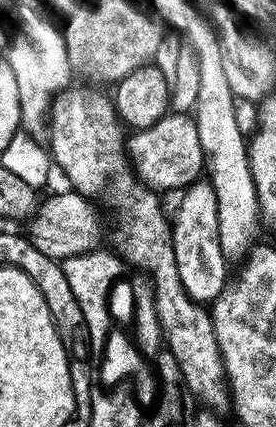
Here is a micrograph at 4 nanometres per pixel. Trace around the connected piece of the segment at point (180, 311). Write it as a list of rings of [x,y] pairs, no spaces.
[[[70,85],[53,96],[49,106],[47,120],[47,151],[55,164],[56,170],[65,174],[65,179],[72,190],[78,191],[90,201],[106,203],[113,210],[113,243],[116,254],[126,264],[138,267],[153,284],[153,304],[159,317],[161,338],[164,346],[179,361],[179,369],[185,378],[185,386],[198,404],[206,403],[213,411],[221,411],[230,406],[229,384],[225,377],[225,366],[221,360],[221,350],[215,341],[215,331],[210,312],[204,306],[194,302],[183,289],[179,281],[179,269],[175,265],[173,248],[173,228],[170,216],[161,208],[162,196],[152,187],[146,187],[131,170],[127,154],[127,131],[119,122],[117,113],[107,94],[100,95],[100,90],[89,85]]]

